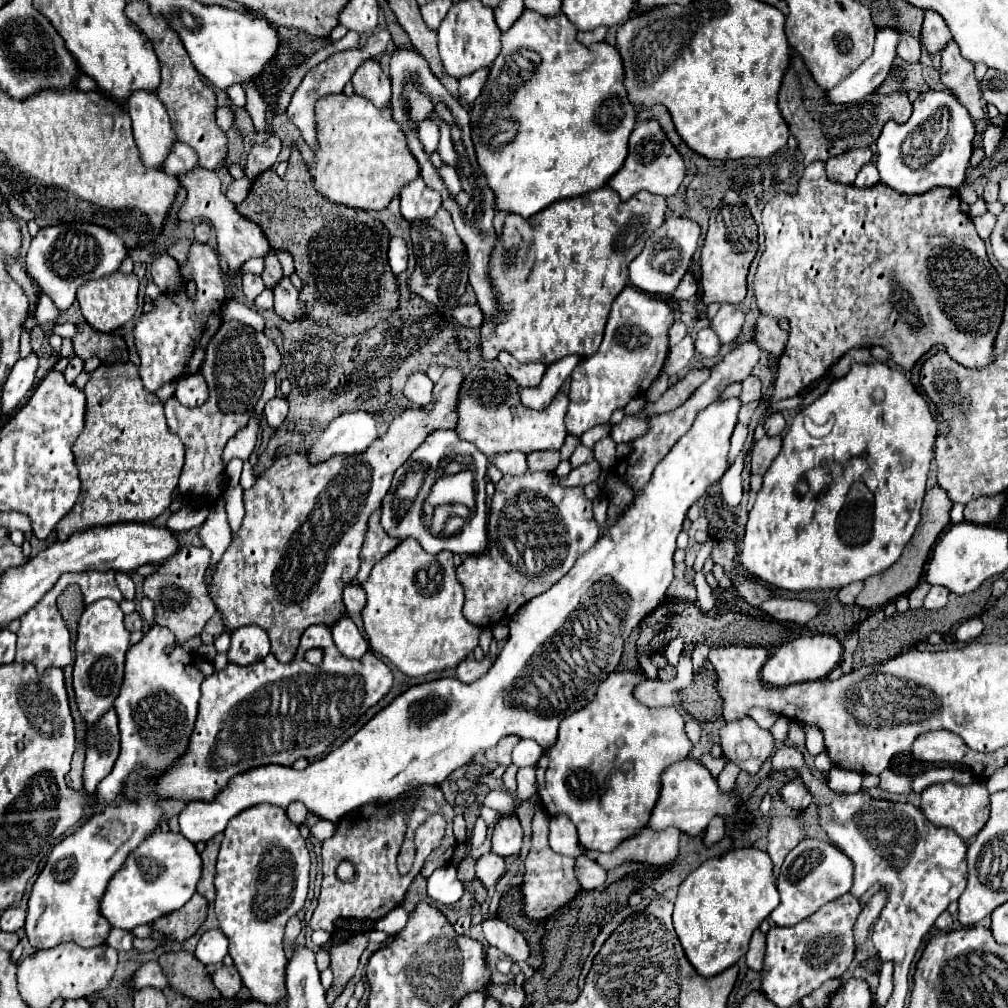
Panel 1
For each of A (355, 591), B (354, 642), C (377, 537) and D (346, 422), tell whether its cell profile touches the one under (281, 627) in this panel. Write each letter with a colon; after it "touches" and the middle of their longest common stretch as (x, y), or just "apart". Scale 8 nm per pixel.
A: touches (342, 597)
B: touches (338, 619)
C: touches (363, 542)
D: touches (342, 453)

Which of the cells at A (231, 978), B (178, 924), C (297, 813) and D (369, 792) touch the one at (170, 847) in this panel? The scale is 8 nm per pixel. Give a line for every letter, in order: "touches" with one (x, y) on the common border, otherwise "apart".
A: apart
B: touches (176, 911)
C: apart
D: touches (188, 839)

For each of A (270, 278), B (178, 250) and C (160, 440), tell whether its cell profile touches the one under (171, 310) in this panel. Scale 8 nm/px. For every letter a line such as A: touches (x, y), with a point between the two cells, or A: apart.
A: apart
B: touches (187, 256)
C: touches (142, 382)

